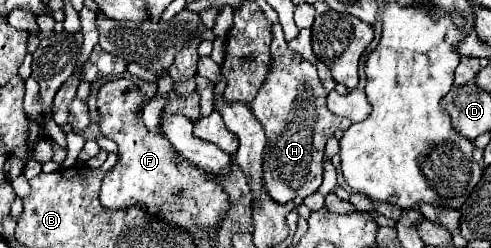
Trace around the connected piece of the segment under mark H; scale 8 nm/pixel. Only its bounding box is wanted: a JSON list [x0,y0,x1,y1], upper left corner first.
[250,23,350,203]

